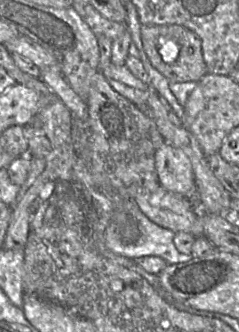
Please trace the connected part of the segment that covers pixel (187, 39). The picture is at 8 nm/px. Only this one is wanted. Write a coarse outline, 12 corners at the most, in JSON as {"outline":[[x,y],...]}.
{"outline":[[143,25],[142,47],[172,82],[207,73],[199,36]]}

